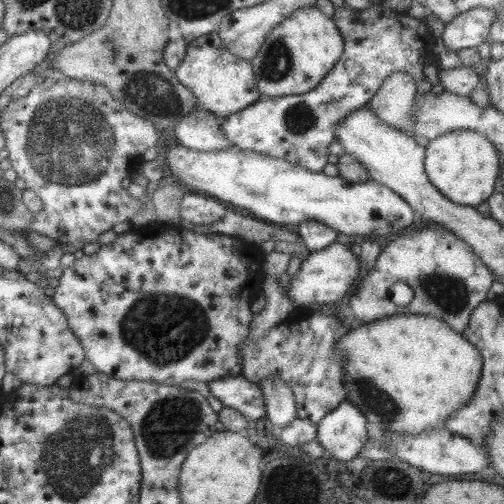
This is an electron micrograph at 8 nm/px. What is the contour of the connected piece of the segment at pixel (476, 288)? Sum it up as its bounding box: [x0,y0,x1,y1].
[347,229,494,333]

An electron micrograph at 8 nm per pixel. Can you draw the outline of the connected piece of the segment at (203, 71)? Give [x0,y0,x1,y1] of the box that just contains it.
[174,32,261,118]

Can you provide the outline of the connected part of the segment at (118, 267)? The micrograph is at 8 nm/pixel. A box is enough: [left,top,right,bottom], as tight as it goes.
[51,225,266,385]

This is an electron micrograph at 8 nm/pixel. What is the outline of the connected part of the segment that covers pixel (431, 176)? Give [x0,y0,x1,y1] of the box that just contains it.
[424,130,499,207]

